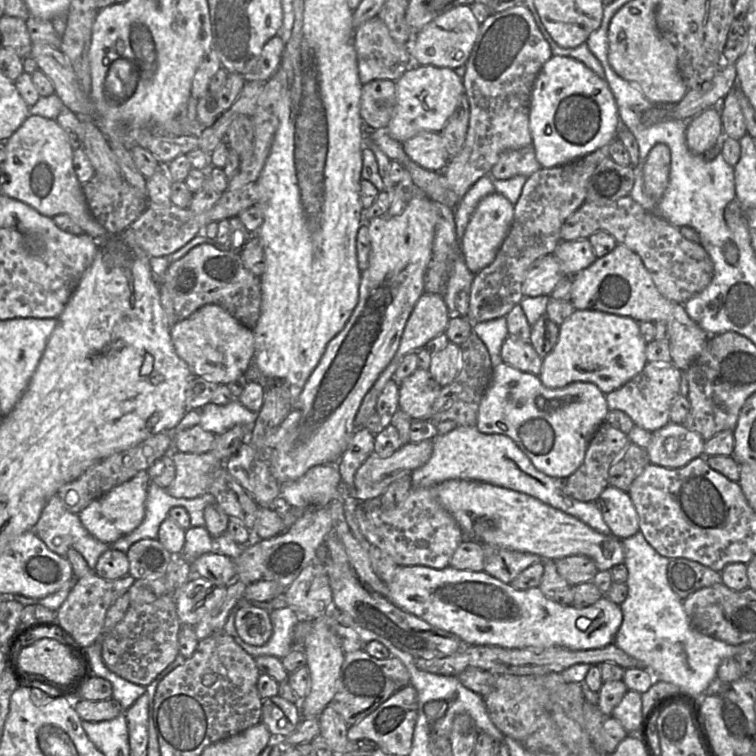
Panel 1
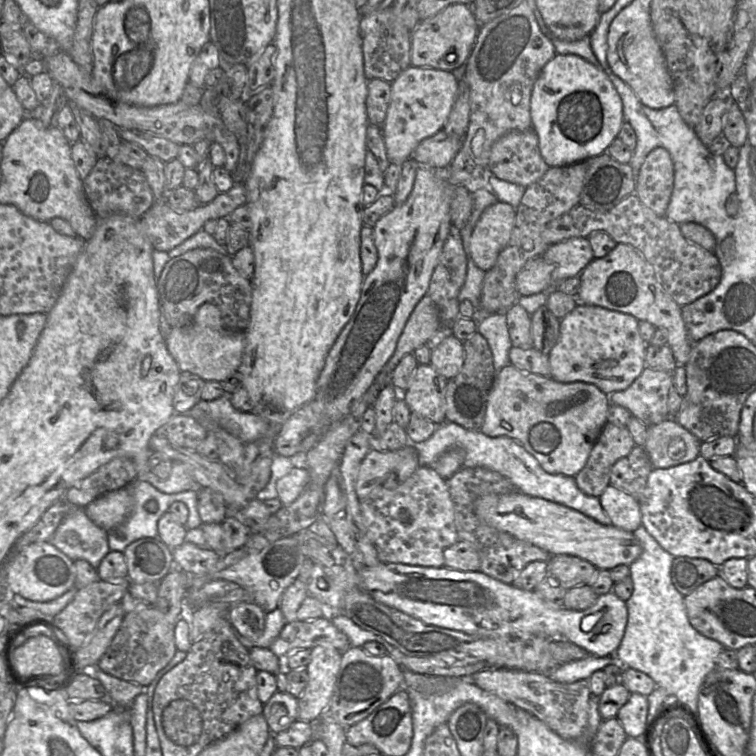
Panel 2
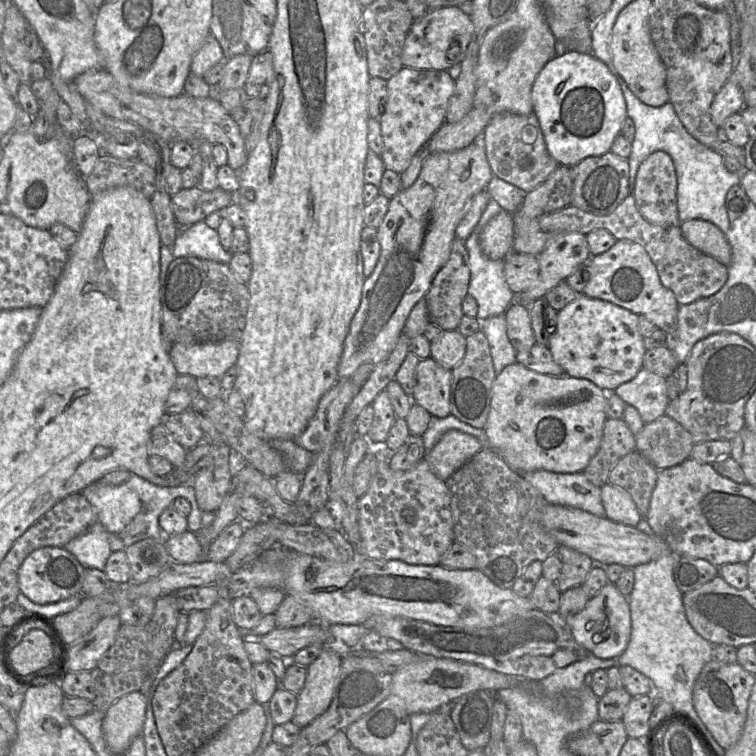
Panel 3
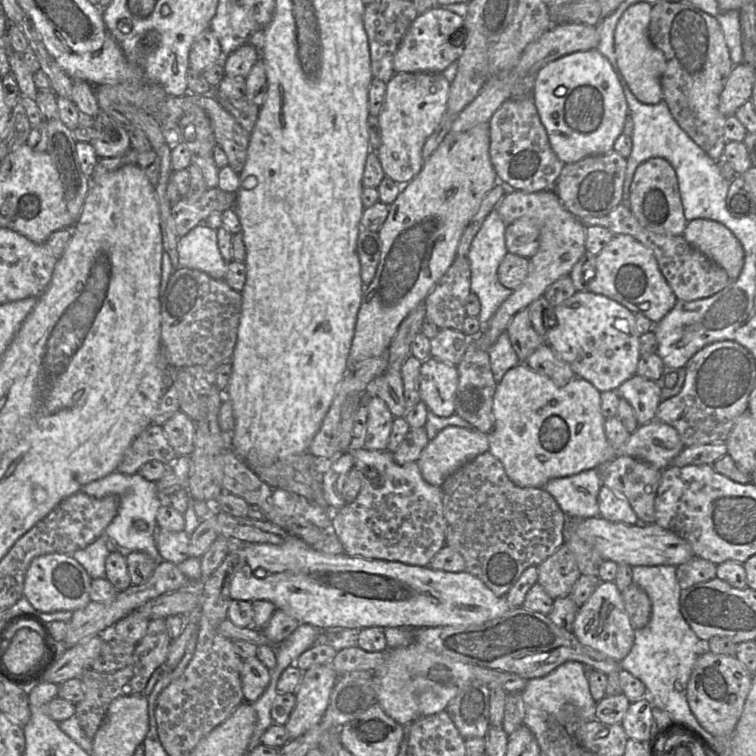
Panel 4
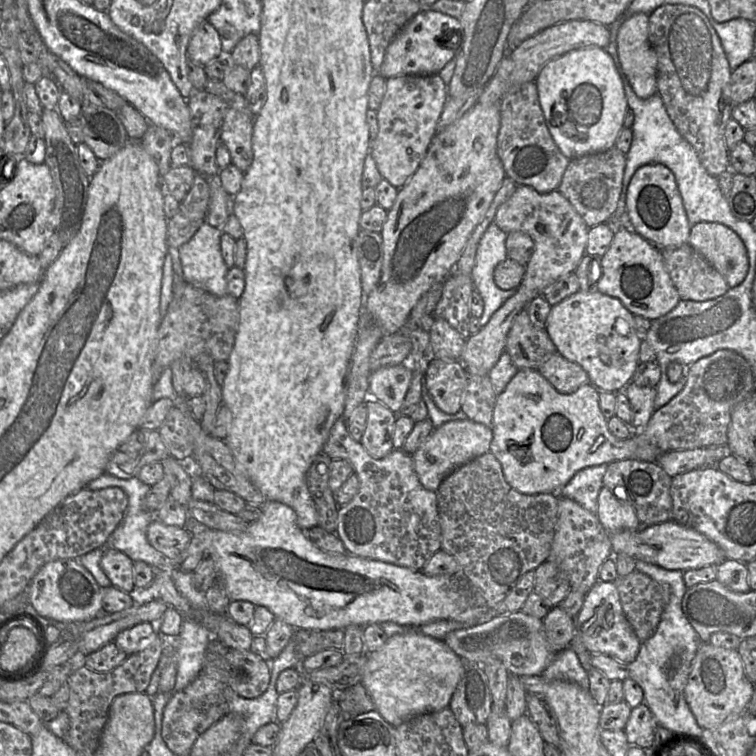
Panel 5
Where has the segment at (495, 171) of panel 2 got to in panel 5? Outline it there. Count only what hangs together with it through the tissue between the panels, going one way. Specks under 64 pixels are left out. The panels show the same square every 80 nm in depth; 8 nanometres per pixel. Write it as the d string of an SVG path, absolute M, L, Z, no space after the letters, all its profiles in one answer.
M535 81L526 82L506 94L500 101L499 107L497 154L506 177L517 185L530 186L539 193L558 190L570 159L560 151L549 132Z

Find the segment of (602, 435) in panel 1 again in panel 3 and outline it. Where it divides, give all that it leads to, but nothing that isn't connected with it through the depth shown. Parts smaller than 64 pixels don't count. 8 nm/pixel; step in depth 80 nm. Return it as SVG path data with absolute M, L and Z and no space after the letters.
M608 418L604 424L600 447L584 469L584 475L592 484L602 488L608 482L613 466L635 450L635 446L635 435L625 421Z

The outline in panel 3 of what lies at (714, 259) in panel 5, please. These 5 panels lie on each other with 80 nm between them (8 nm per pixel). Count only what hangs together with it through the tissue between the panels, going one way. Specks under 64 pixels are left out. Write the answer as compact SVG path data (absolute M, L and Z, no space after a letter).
M693 219L682 222L680 227L683 236L694 248L729 266L731 246L717 226L706 220Z

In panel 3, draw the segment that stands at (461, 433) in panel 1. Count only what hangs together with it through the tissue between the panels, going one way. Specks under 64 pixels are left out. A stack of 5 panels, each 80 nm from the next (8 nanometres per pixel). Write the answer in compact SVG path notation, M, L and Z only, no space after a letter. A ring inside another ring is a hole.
M451 414L445 418L439 418L431 415L429 426L422 435L426 454L435 446L435 444L447 431L453 429L476 437L483 444L483 447L488 447L488 439L484 429L475 428ZM537 470L523 476L543 495L547 503L578 508L605 517L601 487L592 484L583 472L554 473Z

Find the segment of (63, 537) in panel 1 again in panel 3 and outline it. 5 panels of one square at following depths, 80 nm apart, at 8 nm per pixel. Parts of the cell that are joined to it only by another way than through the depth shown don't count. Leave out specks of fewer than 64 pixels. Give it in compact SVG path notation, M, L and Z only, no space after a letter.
M99 522L72 539L64 548L84 568L95 568L101 571L104 571L107 559L112 553L109 545L109 532Z

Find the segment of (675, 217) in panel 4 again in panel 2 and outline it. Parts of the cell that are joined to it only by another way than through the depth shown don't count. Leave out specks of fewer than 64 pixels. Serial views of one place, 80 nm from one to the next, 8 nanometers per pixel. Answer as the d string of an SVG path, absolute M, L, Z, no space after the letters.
M663 147L654 148L646 156L635 182L635 192L647 208L665 216L674 187L674 165Z

